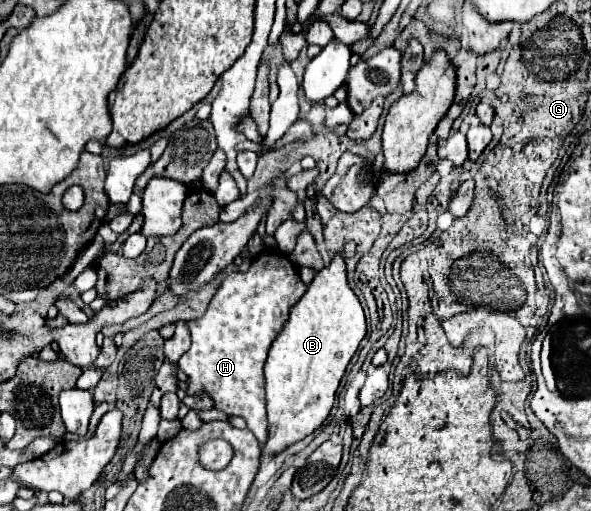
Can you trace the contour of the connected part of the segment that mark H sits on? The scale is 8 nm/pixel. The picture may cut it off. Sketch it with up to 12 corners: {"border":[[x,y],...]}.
{"border":[[285,254],[227,274],[189,322],[189,394],[265,443],[263,364],[305,294]]}

